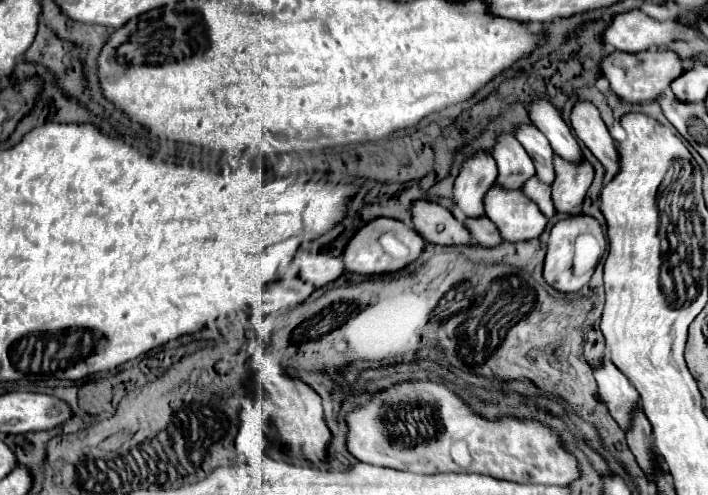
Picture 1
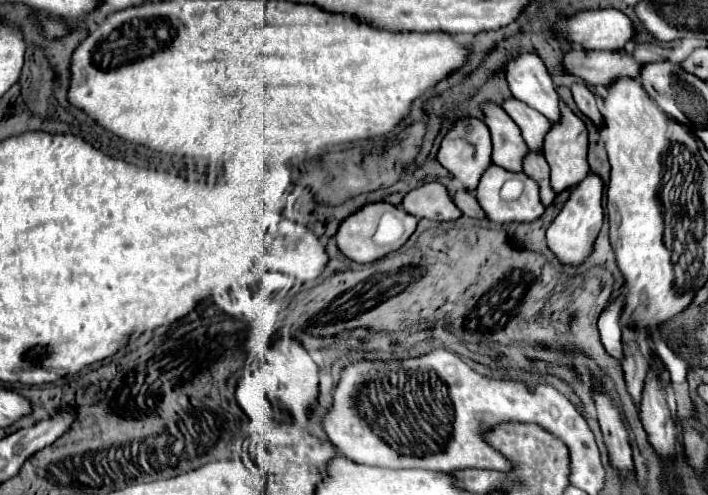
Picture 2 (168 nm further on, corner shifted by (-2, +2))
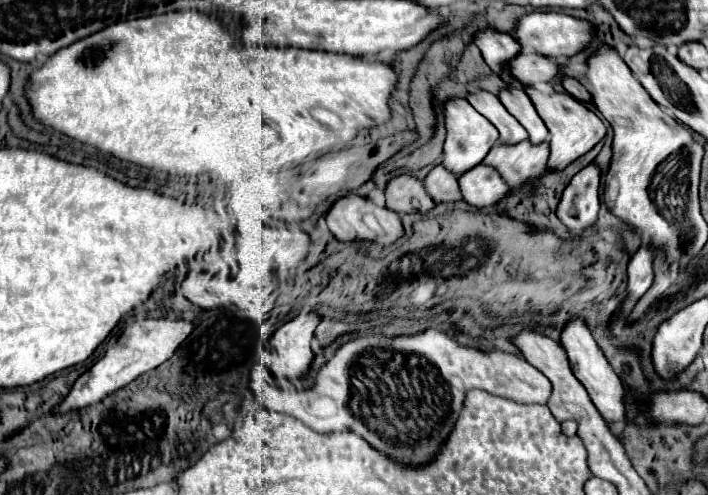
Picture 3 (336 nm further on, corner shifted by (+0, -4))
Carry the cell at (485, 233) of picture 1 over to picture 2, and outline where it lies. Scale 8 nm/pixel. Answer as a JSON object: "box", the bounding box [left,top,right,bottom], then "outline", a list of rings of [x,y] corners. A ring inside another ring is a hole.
{"box":[452,189,486,219],"outline":[[[466,189],[456,191],[456,195],[452,197],[452,201],[454,201],[454,205],[462,211],[462,215],[468,215],[468,217],[472,217],[472,219],[484,219],[484,217],[486,217],[484,211],[482,211],[482,207],[478,205],[474,193],[470,193],[470,191],[466,191]]]}

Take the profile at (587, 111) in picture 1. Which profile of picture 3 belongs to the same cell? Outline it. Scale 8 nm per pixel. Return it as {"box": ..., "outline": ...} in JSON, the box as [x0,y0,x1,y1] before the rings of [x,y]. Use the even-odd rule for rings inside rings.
{"box":[562,77,592,103],"outline":[[[562,77],[562,85],[564,85],[564,89],[566,89],[574,99],[578,99],[578,101],[582,101],[582,103],[590,103],[590,101],[592,101],[590,93],[586,91],[586,87],[584,87],[580,81],[576,81],[576,79],[572,79],[572,77]]]}

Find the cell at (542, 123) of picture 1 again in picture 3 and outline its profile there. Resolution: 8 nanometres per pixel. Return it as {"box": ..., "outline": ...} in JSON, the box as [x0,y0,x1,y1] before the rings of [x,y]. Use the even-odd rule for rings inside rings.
{"box":[474,29,526,89],"outline":[[[486,29],[482,33],[478,33],[474,37],[474,43],[478,45],[478,49],[482,51],[484,61],[488,63],[488,67],[508,85],[508,87],[516,87],[516,89],[526,89],[516,77],[512,77],[508,73],[508,65],[510,59],[518,57],[522,53],[520,43],[506,33],[498,33],[494,29]]]}

